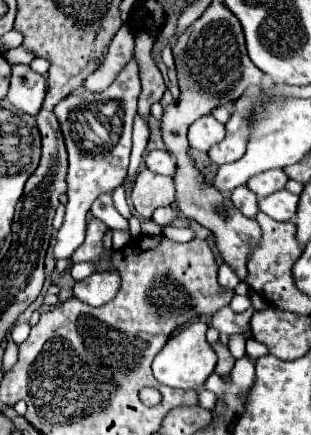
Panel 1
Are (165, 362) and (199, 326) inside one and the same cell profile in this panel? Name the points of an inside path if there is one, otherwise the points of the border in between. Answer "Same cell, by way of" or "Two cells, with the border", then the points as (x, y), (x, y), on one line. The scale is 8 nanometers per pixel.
Same cell, by way of (185, 346)

